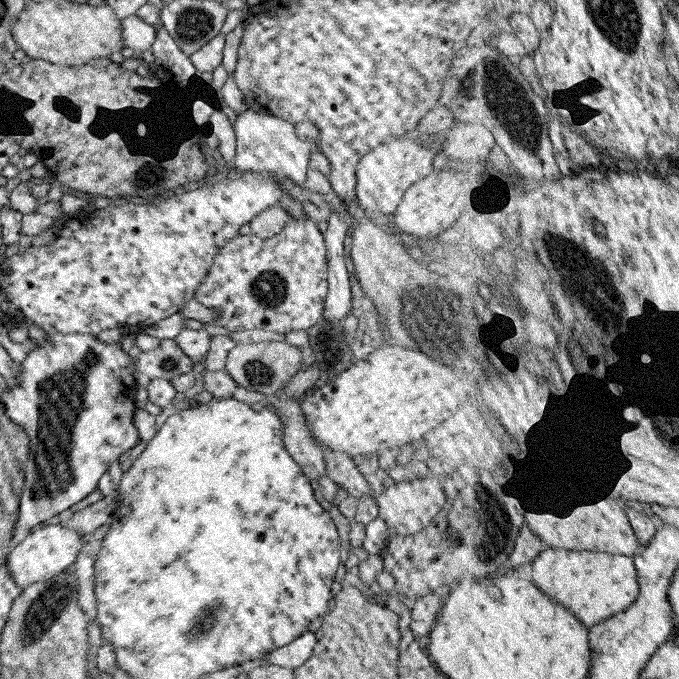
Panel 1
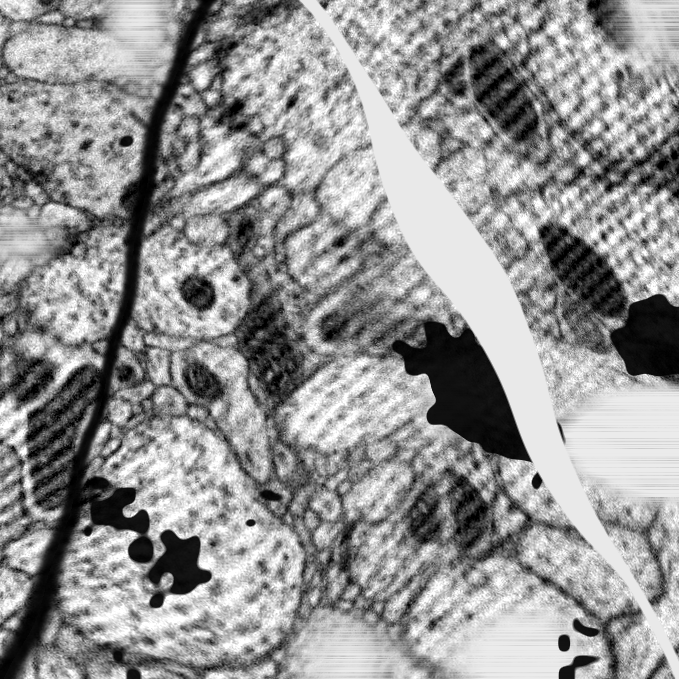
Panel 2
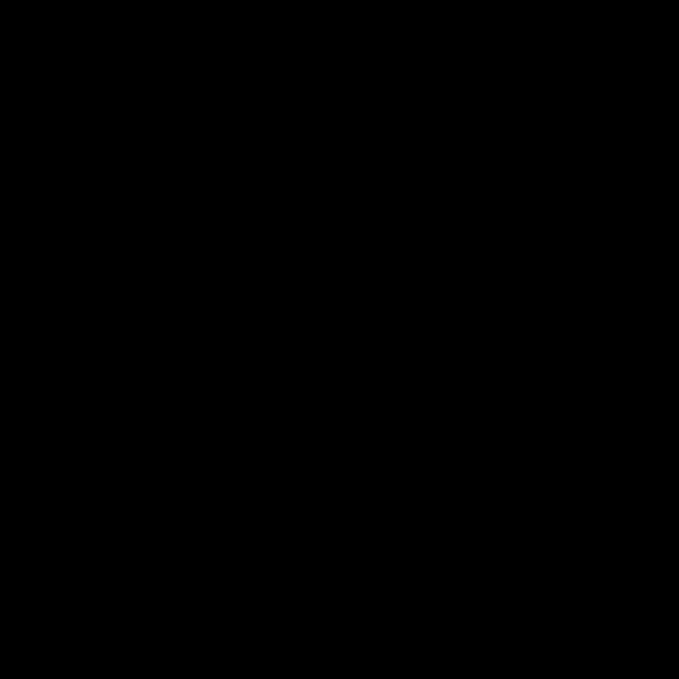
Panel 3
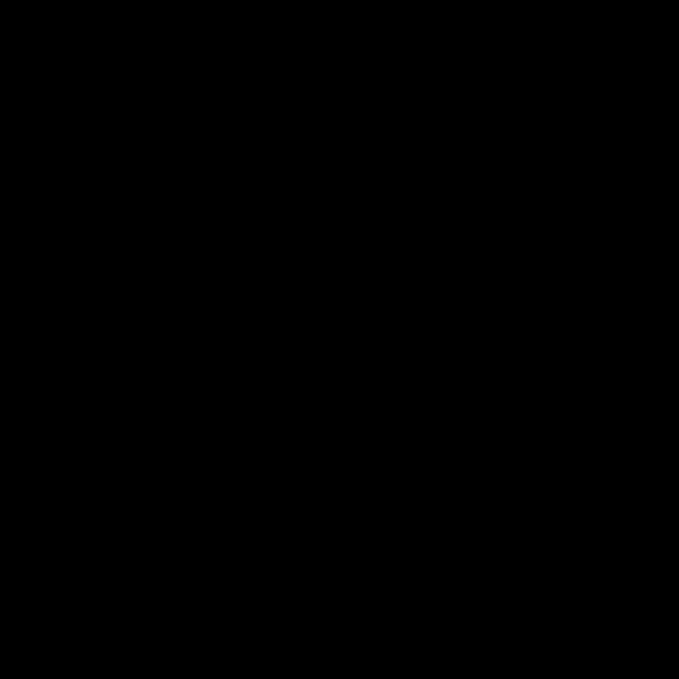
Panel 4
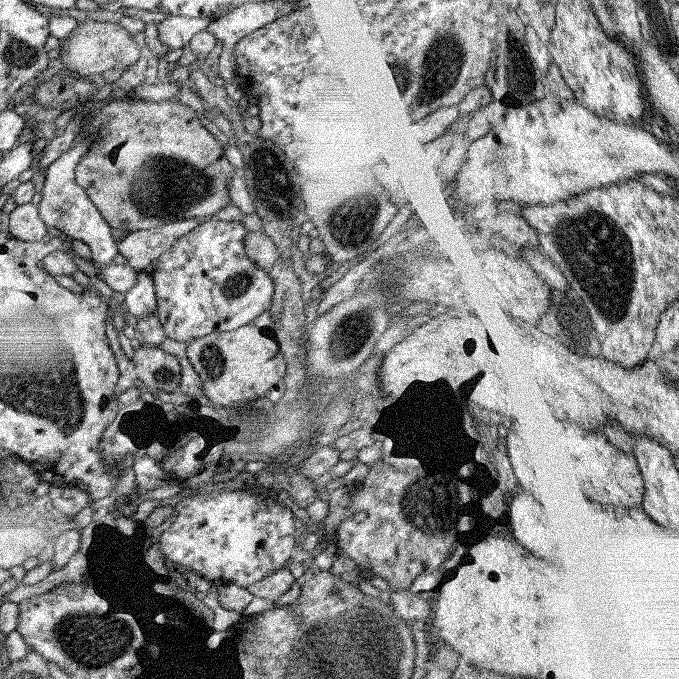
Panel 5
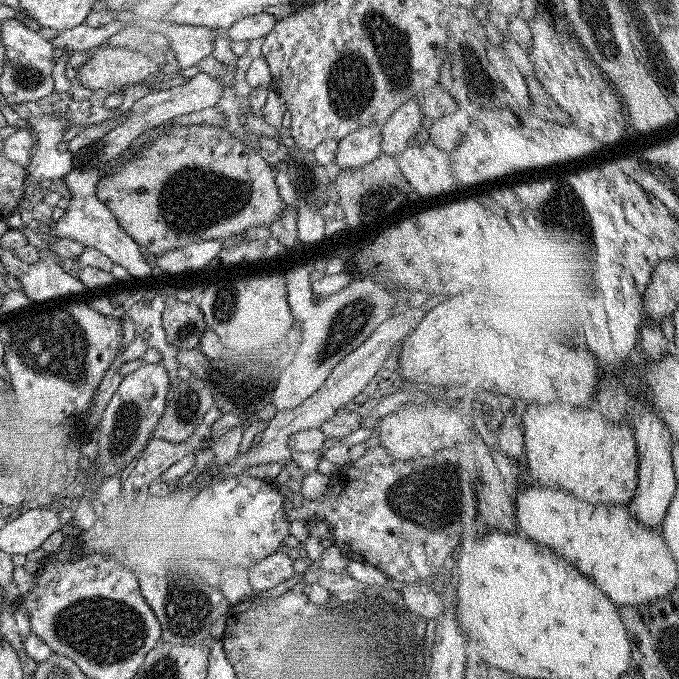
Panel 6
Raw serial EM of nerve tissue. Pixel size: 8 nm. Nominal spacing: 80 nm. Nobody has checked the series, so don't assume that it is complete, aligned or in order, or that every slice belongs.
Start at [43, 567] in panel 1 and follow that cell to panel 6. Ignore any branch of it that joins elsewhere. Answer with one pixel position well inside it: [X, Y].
[23, 534]

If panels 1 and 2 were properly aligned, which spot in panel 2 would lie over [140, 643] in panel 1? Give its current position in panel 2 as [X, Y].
[79, 616]

